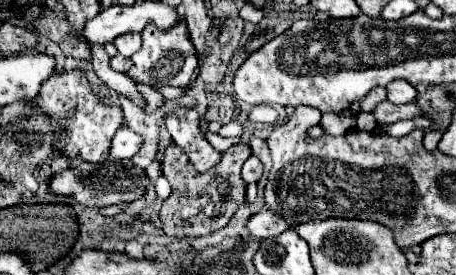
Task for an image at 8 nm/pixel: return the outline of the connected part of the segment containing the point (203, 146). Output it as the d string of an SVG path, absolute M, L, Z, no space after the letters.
M174 109L166 117L166 127L172 135L172 141L180 145L198 173L206 173L208 169L220 163L220 151L214 149L200 127L200 115L192 109Z

